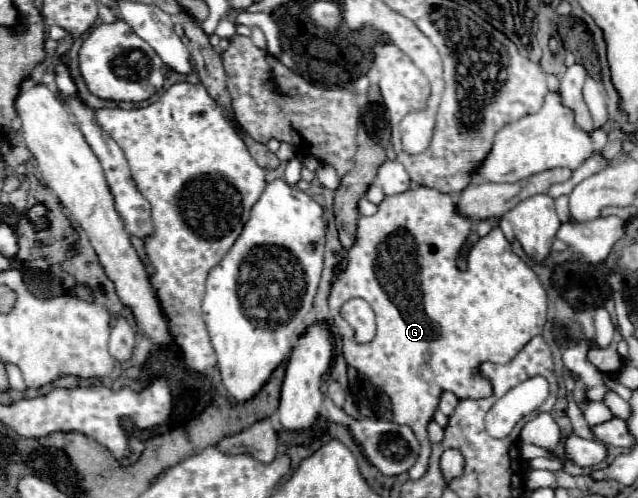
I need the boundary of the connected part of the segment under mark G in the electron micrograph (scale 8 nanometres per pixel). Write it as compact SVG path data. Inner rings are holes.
M420 186L398 196L386 196L374 216L358 218L356 242L344 252L344 256L348 256L348 266L330 286L328 304L334 326L342 338L344 360L390 396L394 422L410 426L420 442L420 456L408 472L413 480L421 478L428 468L430 440L426 424L438 408L442 390L450 390L458 398L490 396L492 386L478 374L478 364L484 360L510 362L534 336L542 334L546 324L546 290L534 270L514 254L510 242L498 226L474 244L474 250L470 250L468 256L468 270L458 270L456 254L460 252L470 226L472 222L458 214L454 196L442 194L434 188ZM356 296L368 300L378 324L374 340L362 346L354 342L354 332L350 332L350 326L340 316L342 302Z

